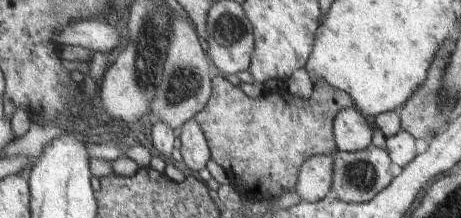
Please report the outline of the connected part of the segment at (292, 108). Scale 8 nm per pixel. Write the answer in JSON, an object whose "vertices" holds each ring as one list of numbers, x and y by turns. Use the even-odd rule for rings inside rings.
{"vertices":[[214,76,212,97,195,120,202,126,212,152,212,160,226,172,233,187,247,199,268,201,278,199,288,191,295,191,299,182,302,166,315,155,339,150,334,133,334,120,347,106,355,106,353,97,344,90,335,89,327,81,314,84,313,94,304,99,291,94,287,85,275,92,264,91,260,97,251,98,236,84,231,84,223,76]]}

